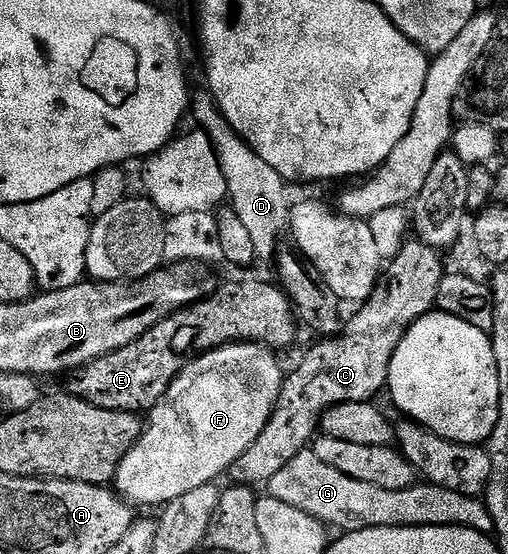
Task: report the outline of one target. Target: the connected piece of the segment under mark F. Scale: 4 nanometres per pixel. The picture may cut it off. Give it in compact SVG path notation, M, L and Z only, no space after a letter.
M238 343L224 345L221 349L212 349L210 353L193 358L171 383L163 399L159 399L159 403L149 410L141 437L117 468L116 492L137 507L164 507L170 501L179 499L179 495L195 491L195 487L214 484L220 473L228 474L235 459L239 459L255 443L255 439L259 439L281 397L283 372L277 357L274 350L263 345Z

